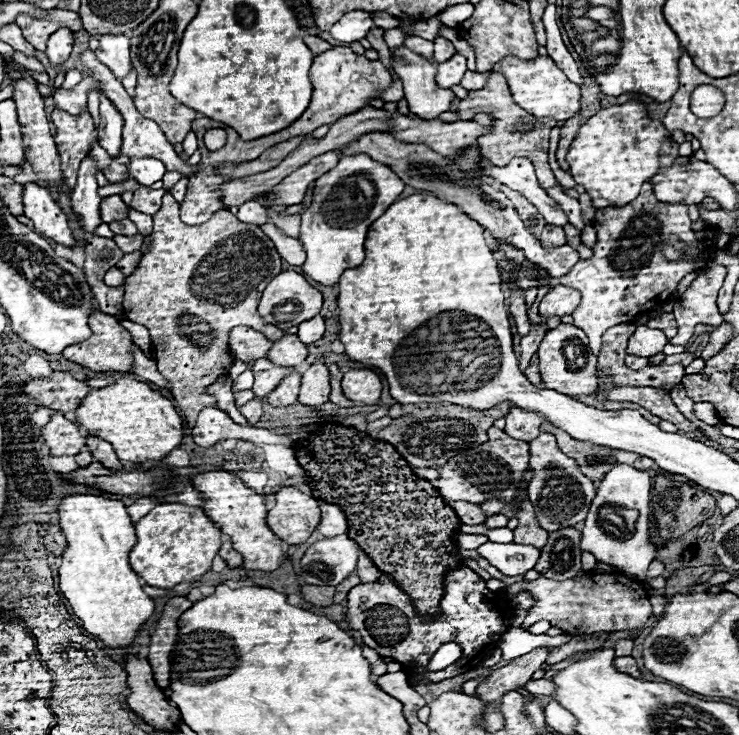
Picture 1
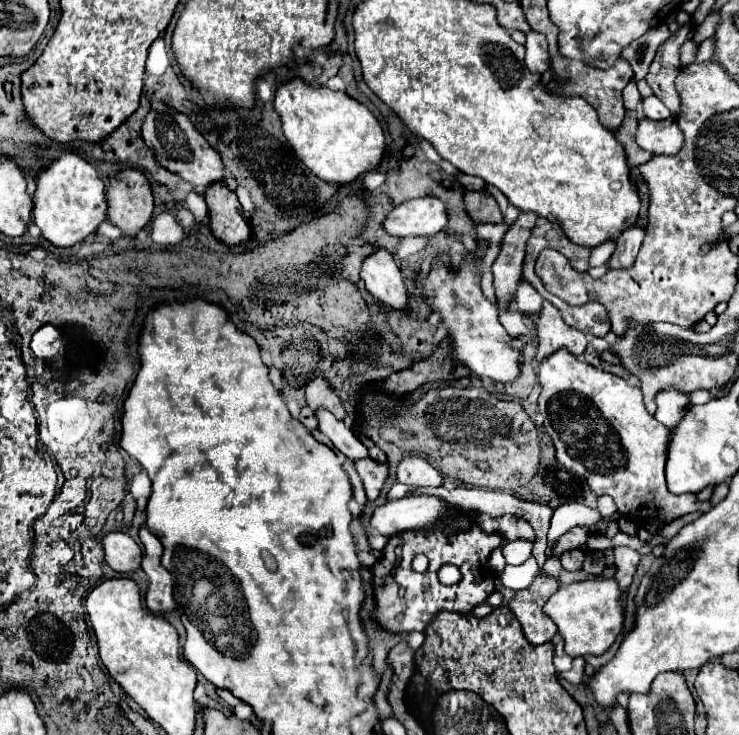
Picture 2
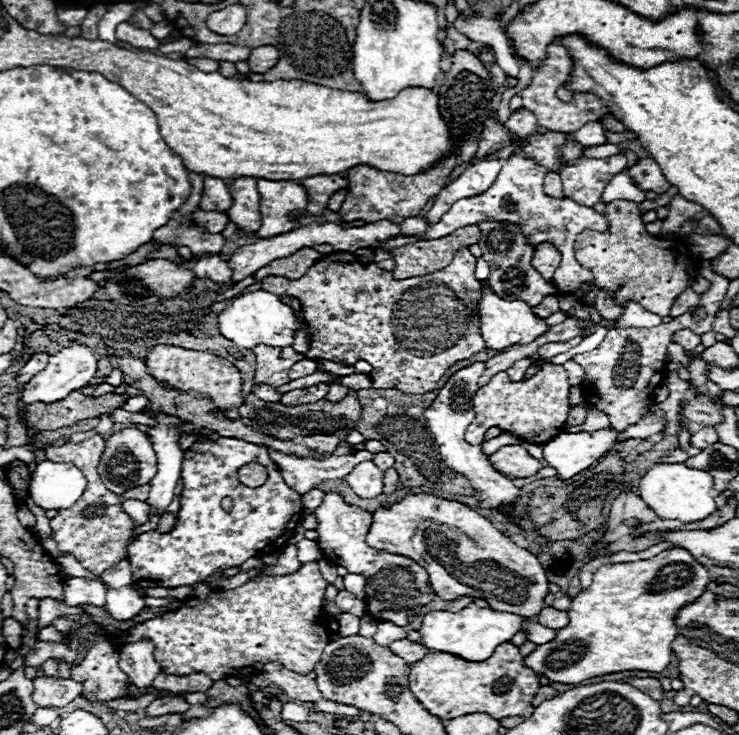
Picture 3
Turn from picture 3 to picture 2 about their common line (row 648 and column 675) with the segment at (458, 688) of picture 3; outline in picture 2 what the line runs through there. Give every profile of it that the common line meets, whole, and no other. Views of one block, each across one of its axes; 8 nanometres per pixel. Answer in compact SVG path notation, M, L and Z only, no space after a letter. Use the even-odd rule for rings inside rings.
M558 350L548 356L538 370L538 380L542 384L542 394L538 398L540 414L544 416L544 428L552 438L556 448L556 458L562 466L582 474L596 496L610 496L618 508L618 512L632 522L660 520L672 522L684 514L706 514L712 510L710 502L700 502L694 494L670 494L664 480L664 466L668 458L668 442L670 428L660 424L642 402L642 390L636 384L628 384L620 376L598 370L588 362L580 362L580 358L572 356L566 350Z

